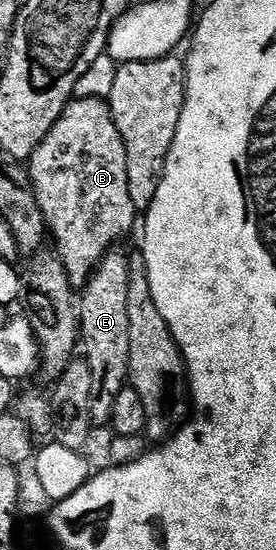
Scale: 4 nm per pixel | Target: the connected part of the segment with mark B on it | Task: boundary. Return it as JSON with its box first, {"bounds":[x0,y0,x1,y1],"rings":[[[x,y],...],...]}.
{"bounds":[29,97,137,289],"rings":[[[80,97],[72,98],[67,107],[61,113],[61,117],[55,123],[51,132],[45,137],[45,141],[41,141],[41,145],[37,145],[37,149],[29,160],[29,170],[31,173],[31,187],[35,191],[37,197],[37,205],[41,205],[41,213],[43,220],[47,223],[47,229],[50,238],[55,239],[54,254],[59,256],[59,260],[65,265],[65,273],[71,278],[72,288],[79,289],[84,286],[91,275],[95,272],[95,268],[107,256],[107,252],[112,250],[119,242],[130,233],[131,230],[136,230],[137,212],[133,205],[133,197],[129,197],[129,169],[127,168],[127,154],[125,153],[125,141],[121,137],[121,133],[117,129],[117,125],[111,116],[110,106],[106,102],[103,103],[99,99],[79,99]]]}

